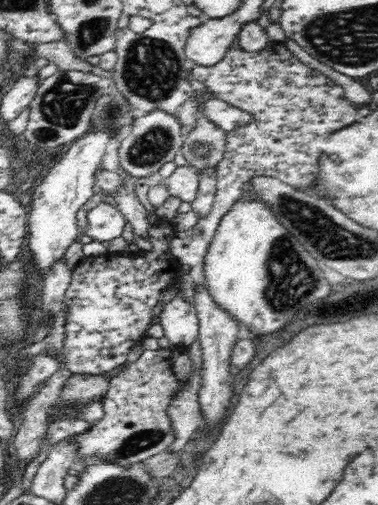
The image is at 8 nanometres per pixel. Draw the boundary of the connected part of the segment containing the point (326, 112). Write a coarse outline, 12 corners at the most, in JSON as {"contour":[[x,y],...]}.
{"contour":[[284,42],[189,73],[253,122],[226,132],[211,211],[171,253],[205,286],[222,218],[268,175],[300,189],[356,122],[342,86]]}

